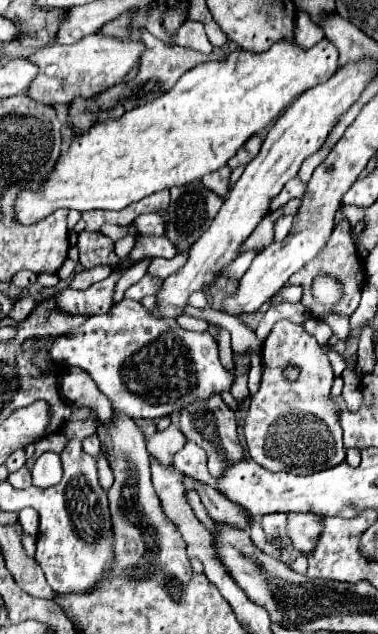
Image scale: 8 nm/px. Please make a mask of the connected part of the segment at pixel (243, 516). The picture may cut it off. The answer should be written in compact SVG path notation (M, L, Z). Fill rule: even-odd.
M183 475L183 487L195 489L199 493L199 497L201 497L211 519L225 521L225 523L231 523L231 525L239 525L241 529L245 529L249 525L249 513L245 513L245 509L241 509L235 503L231 503L229 499L225 499L225 495L221 495L213 487L209 487L201 481L195 481L187 475Z

